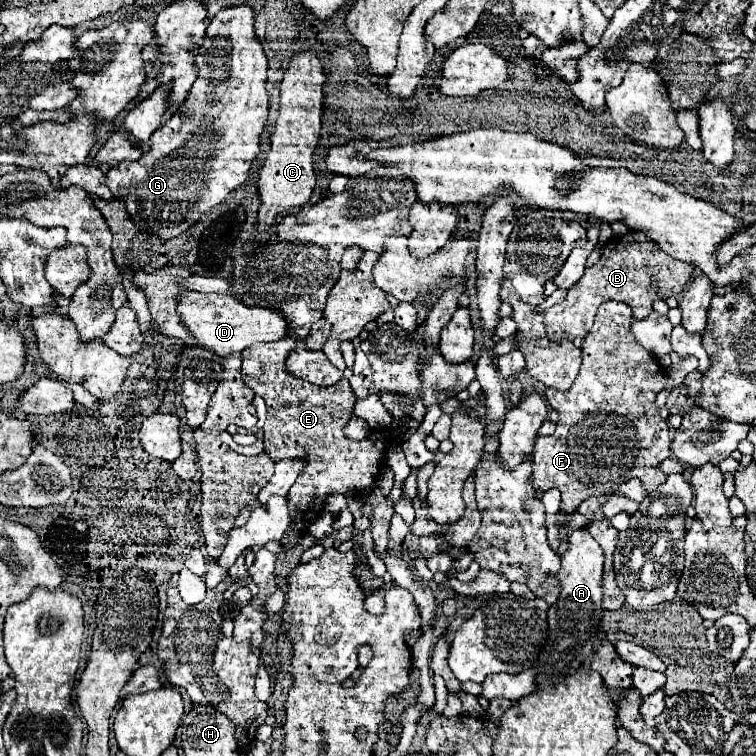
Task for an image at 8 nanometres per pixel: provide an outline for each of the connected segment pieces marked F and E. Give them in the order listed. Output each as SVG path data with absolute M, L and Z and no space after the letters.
M606 301L598 307L594 327L584 337L582 343L582 367L578 377L574 379L568 391L546 389L544 399L550 407L560 415L556 423L556 431L550 437L536 437L534 445L534 469L532 469L532 485L536 495L542 497L546 489L556 487L562 493L560 511L574 513L578 505L590 495L608 495L618 489L620 483L638 477L646 493L652 493L660 483L666 481L666 475L658 471L660 461L670 457L670 427L660 417L654 397L664 389L666 379L662 375L662 367L652 355L638 345L634 335L630 333L632 311L622 301Z
M320 319L314 323L314 329L310 329L306 339L286 337L282 341L258 343L242 351L244 383L266 403L267 417L262 428L264 451L274 461L300 459L306 463L306 469L300 473L286 495L290 509L290 527L280 540L284 549L292 549L294 545L298 545L304 527L308 529L310 521L320 515L328 495L368 493L380 477L390 445L396 443L398 435L402 437L402 431L398 427L376 427L374 435L368 435L366 439L348 439L344 435L344 427L354 417L354 405L358 401L348 379L342 377L336 385L320 387L286 371L286 357L290 355L294 345L304 343L308 349L322 349L328 333L330 323L326 319Z

